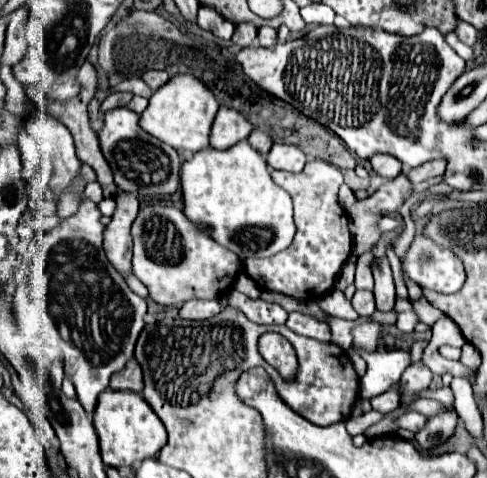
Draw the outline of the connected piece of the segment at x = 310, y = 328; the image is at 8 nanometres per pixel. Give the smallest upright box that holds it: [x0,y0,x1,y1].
[286,311,330,341]

